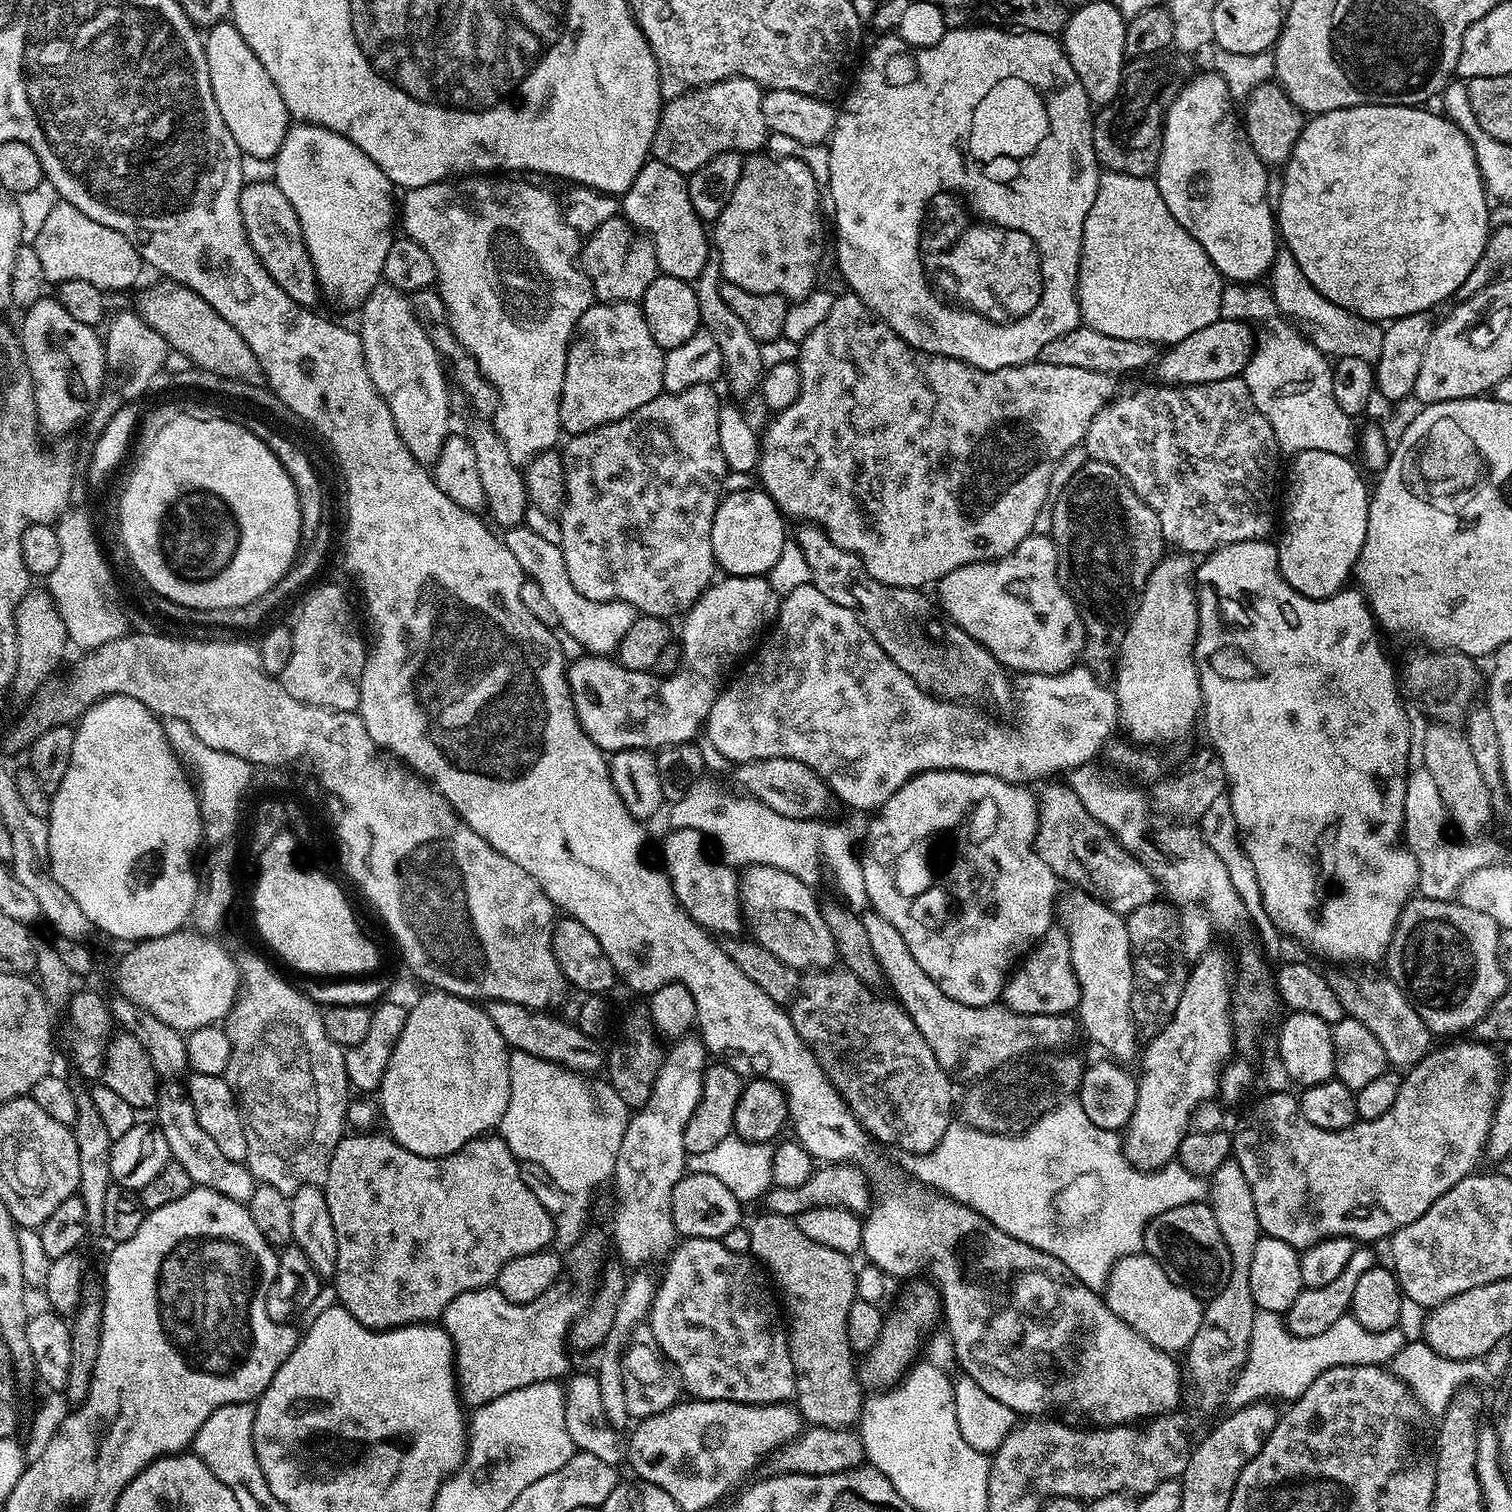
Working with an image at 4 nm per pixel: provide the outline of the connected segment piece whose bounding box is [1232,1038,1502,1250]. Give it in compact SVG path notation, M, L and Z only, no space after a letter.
M1460 1038L1457 1044L1452 1044L1449 1048L1437 1047L1429 1051L1428 1055L1407 1069L1406 1075L1400 1081L1398 1098L1394 1098L1394 1106L1382 1114L1382 1118L1373 1120L1357 1119L1356 1123L1349 1128L1342 1130L1322 1130L1318 1126L1313 1126L1311 1122L1306 1122L1306 1118L1300 1109L1300 1101L1291 1091L1271 1092L1264 1094L1264 1097L1245 1114L1237 1126L1236 1132L1232 1136L1232 1150L1238 1166L1242 1166L1242 1174L1246 1174L1246 1182L1250 1182L1250 1194L1254 1194L1254 1210L1258 1210L1258 1222L1261 1233L1265 1236L1273 1236L1297 1250L1303 1250L1322 1242L1326 1238L1335 1236L1348 1236L1357 1242L1375 1242L1377 1240L1389 1239L1402 1226L1422 1218L1426 1210L1450 1186L1458 1186L1462 1178L1473 1175L1477 1171L1476 1163L1486 1150L1488 1131L1492 1125L1492 1115L1496 1109L1496 1100L1500 1097L1500 1085L1502 1083L1502 1056L1491 1044L1481 1044L1475 1038Z

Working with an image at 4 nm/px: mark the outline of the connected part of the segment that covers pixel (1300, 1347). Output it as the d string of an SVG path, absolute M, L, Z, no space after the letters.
M1257 1311L1254 1328L1250 1330L1248 1360L1234 1381L1234 1391L1230 1396L1231 1407L1244 1408L1272 1396L1281 1396L1284 1402L1291 1402L1310 1390L1310 1382L1314 1382L1318 1374L1334 1366L1389 1365L1406 1343L1402 1329L1397 1326L1385 1332L1366 1330L1362 1322L1358 1322L1351 1314L1345 1314L1324 1333L1298 1338L1290 1331L1281 1313Z

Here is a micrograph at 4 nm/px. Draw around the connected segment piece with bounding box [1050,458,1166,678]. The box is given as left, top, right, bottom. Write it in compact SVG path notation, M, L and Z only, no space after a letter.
M1091 458L1066 482L1054 506L1051 538L1058 550L1058 578L1066 590L1066 594L1076 603L1078 614L1084 627L1084 651L1082 660L1097 676L1104 678L1113 671L1114 661L1120 651L1120 643L1124 630L1128 627L1132 613L1136 611L1136 601L1144 583L1150 578L1156 563L1166 552L1166 541L1162 534L1162 526L1158 522L1158 514L1134 494L1134 490L1106 462L1098 462Z

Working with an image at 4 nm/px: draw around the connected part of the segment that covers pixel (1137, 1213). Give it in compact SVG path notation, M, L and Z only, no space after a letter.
M1076 1098L1060 1101L1055 1108L1049 1108L1047 1112L1041 1114L1031 1124L1015 1134L984 1132L981 1128L971 1128L969 1124L963 1122L953 1122L949 1124L946 1134L942 1134L942 1142L938 1142L938 1146L934 1146L934 1150L922 1154L900 1152L898 1158L900 1158L900 1160L898 1159L898 1167L913 1180L937 1192L944 1193L968 1208L973 1208L975 1212L986 1217L991 1224L998 1226L998 1230L1010 1234L1010 1238L1018 1238L1018 1242L1026 1242L1030 1246L1058 1258L1058 1262L1065 1264L1076 1275L1077 1280L1082 1281L1086 1287L1093 1290L1103 1289L1104 1285L1108 1283L1110 1270L1118 1261L1127 1256L1137 1255L1143 1249L1144 1228L1158 1214L1162 1214L1166 1210L1174 1210L1174 1206L1199 1204L1208 1195L1205 1177L1191 1176L1178 1162L1166 1164L1163 1168L1155 1170L1145 1170L1131 1164L1124 1153L1121 1133L1102 1130L1098 1126L1094 1126L1094 1122L1090 1122L1090 1118L1086 1118L1086 1110L1082 1110L1079 1099Z

